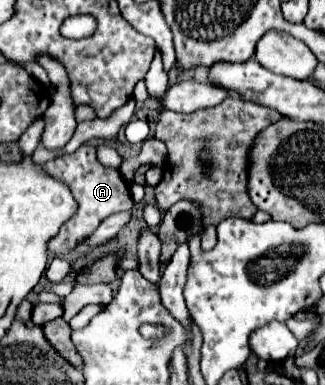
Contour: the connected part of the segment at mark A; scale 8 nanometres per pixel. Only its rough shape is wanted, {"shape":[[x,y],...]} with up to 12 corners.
{"shape":[[95,146],[45,162],[79,204],[55,256],[73,252],[113,212],[133,208],[119,170],[105,168]]}

